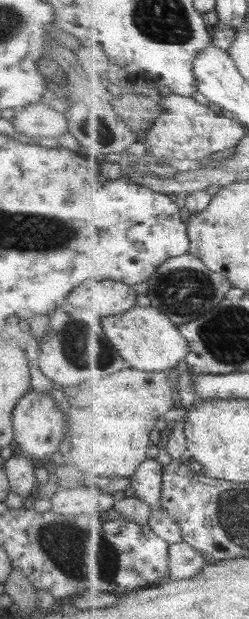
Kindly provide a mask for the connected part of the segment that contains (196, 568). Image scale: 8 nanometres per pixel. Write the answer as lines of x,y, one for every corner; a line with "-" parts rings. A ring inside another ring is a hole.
187,541
171,545
172,563
169,579
188,580
197,577
208,564
206,556

